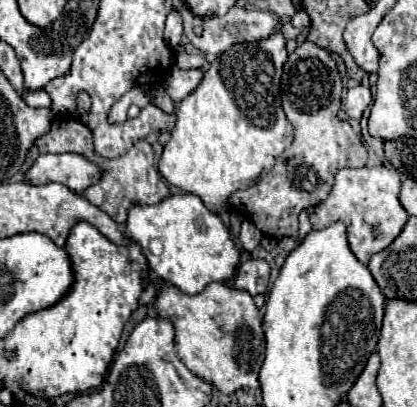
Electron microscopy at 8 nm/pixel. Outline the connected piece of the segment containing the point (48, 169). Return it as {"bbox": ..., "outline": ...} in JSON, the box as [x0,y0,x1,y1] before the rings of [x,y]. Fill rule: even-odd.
{"bbox":[27,154,103,194],"outline":[[[41,154],[27,172],[31,184],[59,182],[75,194],[83,194],[85,188],[97,184],[101,176],[103,172],[97,164],[77,154]]]}

